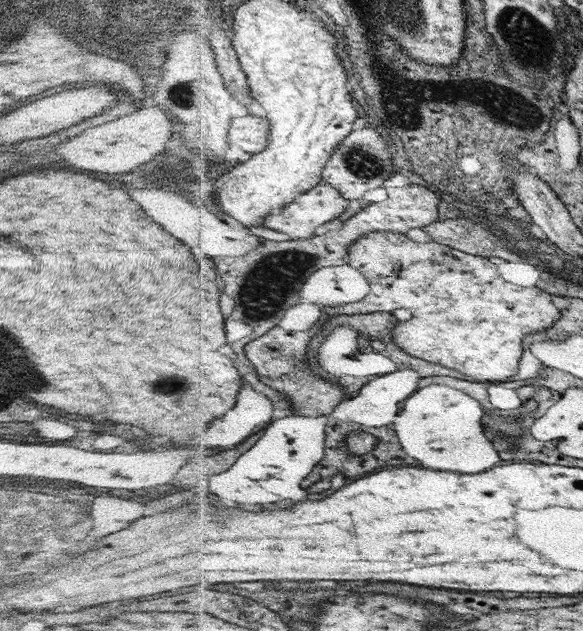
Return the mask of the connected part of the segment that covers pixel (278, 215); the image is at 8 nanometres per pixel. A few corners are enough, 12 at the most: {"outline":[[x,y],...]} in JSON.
{"outline":[[323,180],[266,227],[291,240],[316,237],[348,210],[350,200]]}

